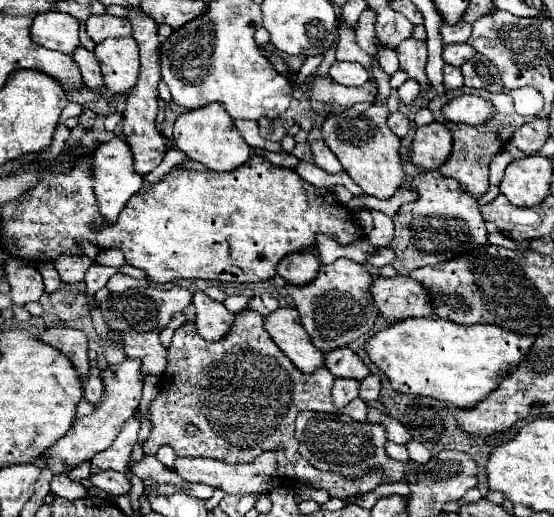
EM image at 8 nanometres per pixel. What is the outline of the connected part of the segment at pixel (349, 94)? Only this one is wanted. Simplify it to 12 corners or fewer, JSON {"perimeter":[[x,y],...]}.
{"perimeter":[[315,78],[309,98],[315,112],[323,102],[353,106],[373,102],[377,82],[345,88],[331,78]]}

